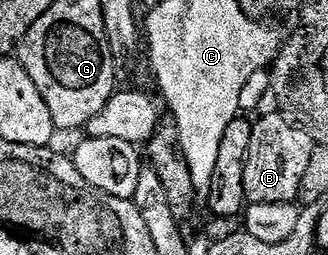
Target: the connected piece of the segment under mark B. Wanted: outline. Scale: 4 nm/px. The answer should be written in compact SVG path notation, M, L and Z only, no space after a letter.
M287 115L264 116L253 123L250 150L246 158L244 195L248 204L290 204L299 197L302 174L310 163L312 135Z

